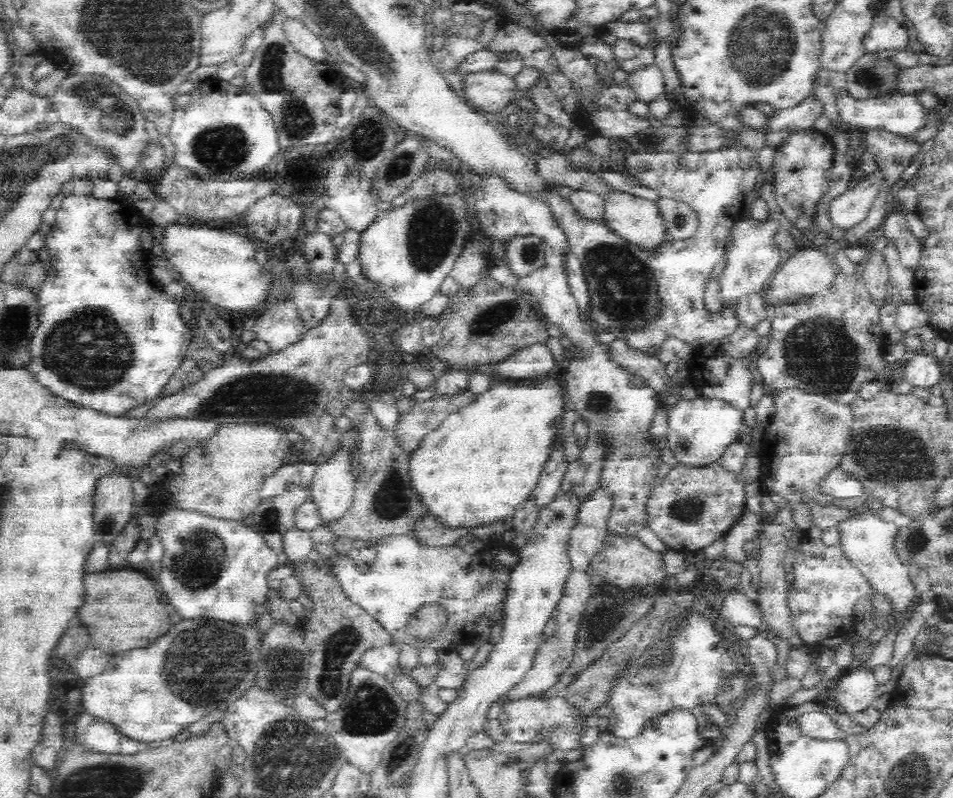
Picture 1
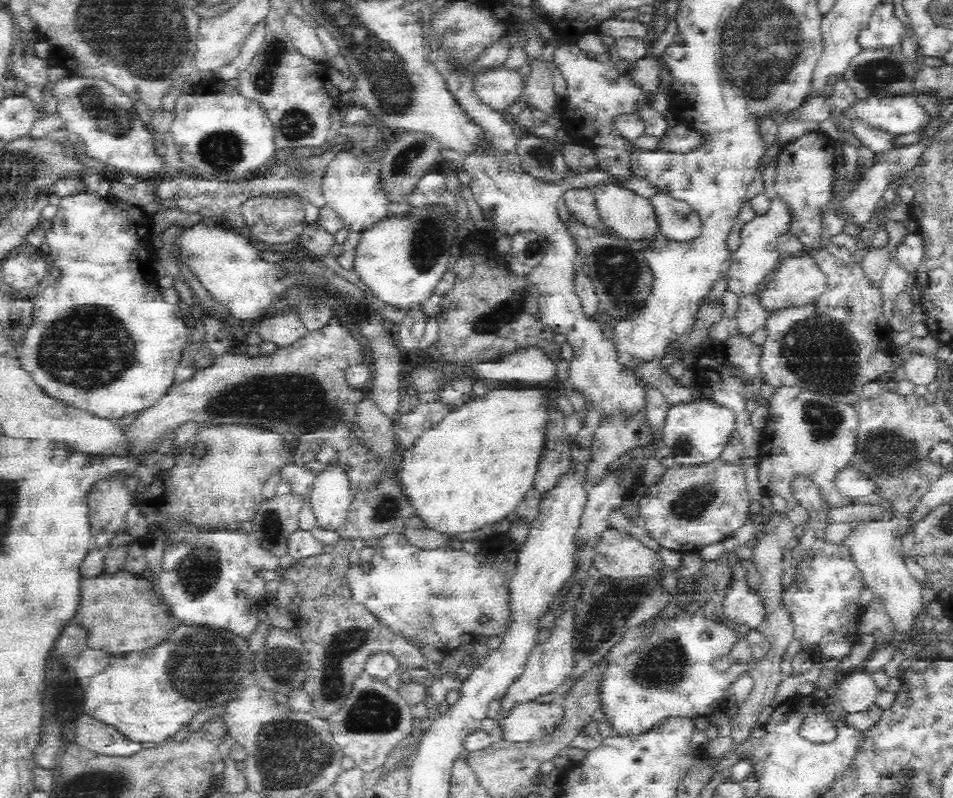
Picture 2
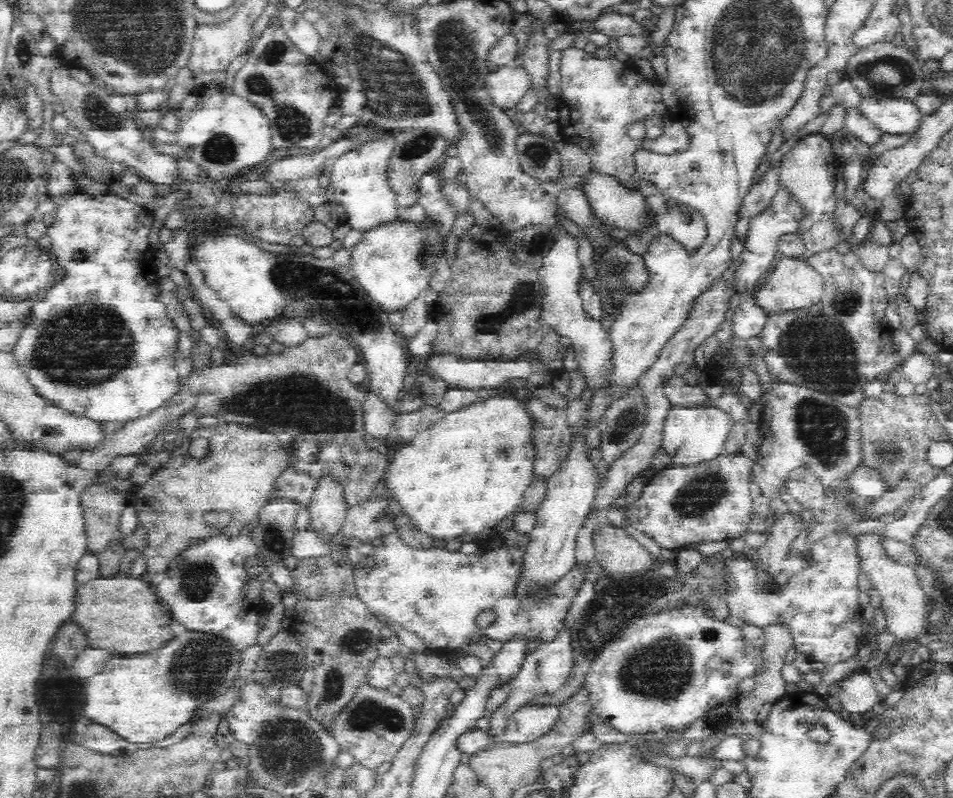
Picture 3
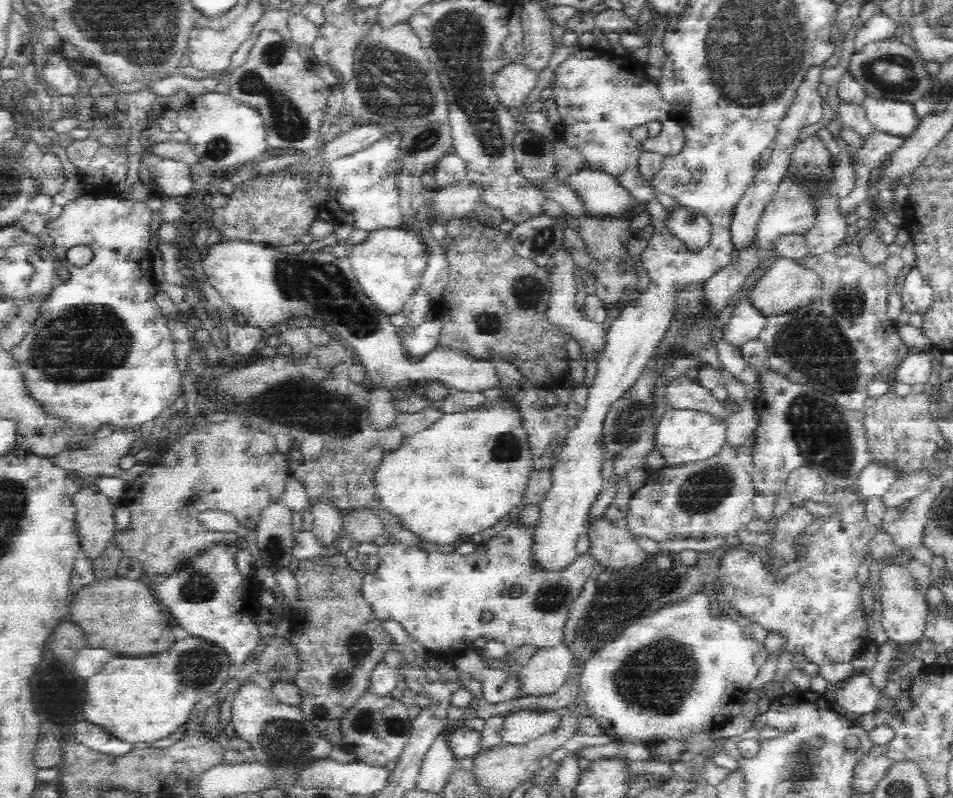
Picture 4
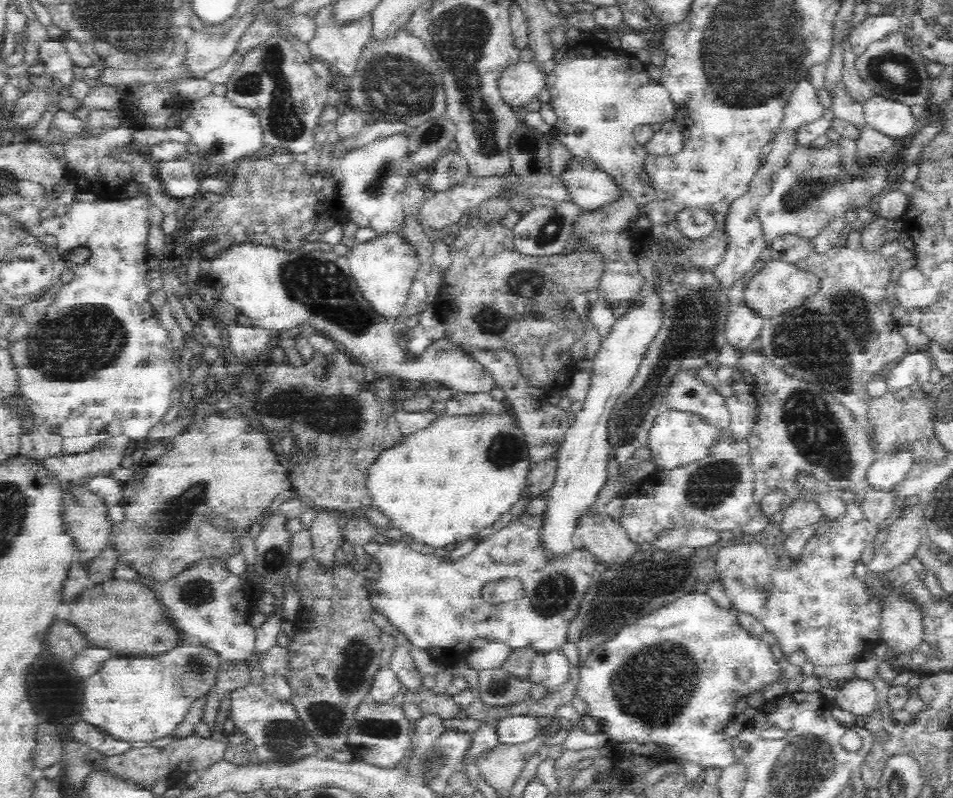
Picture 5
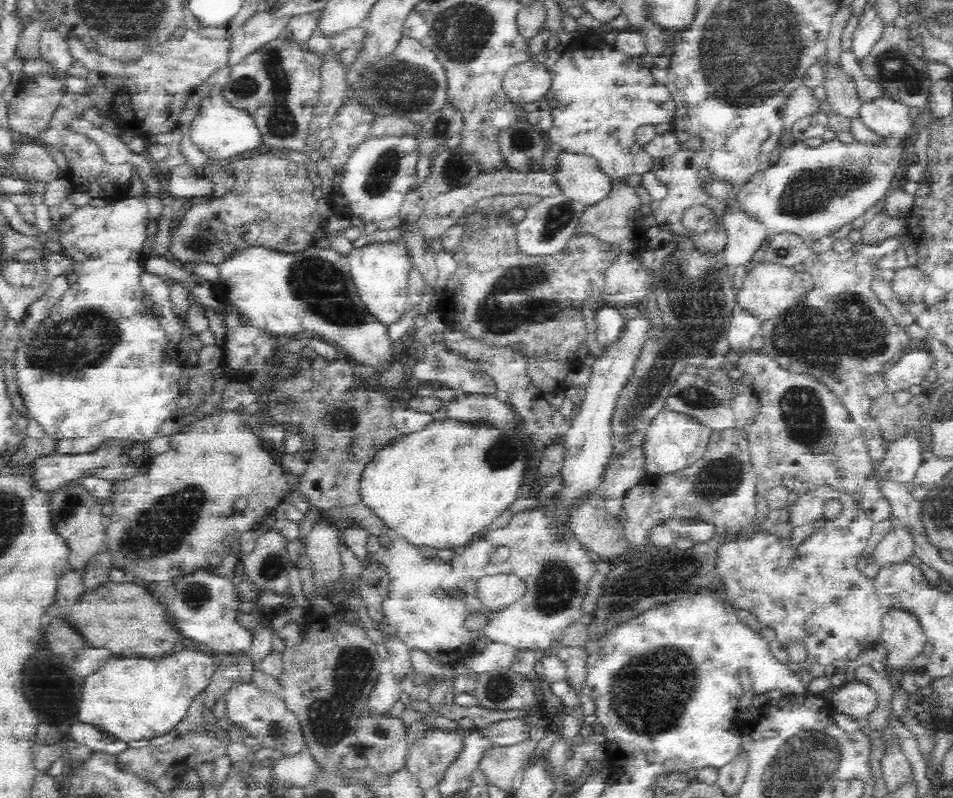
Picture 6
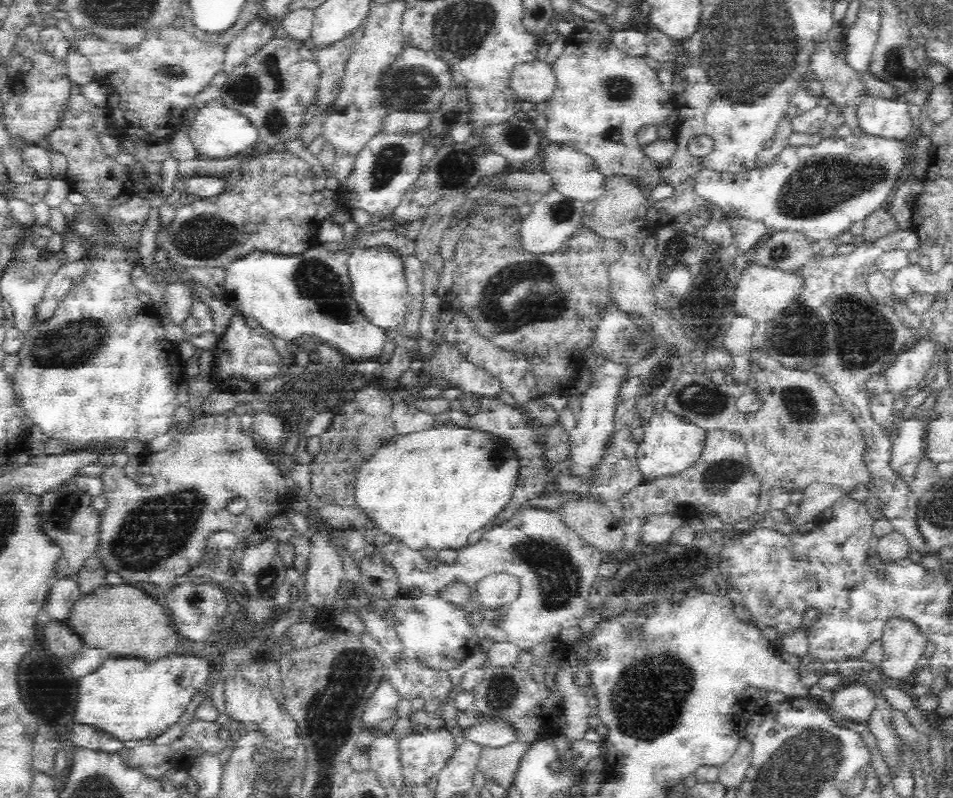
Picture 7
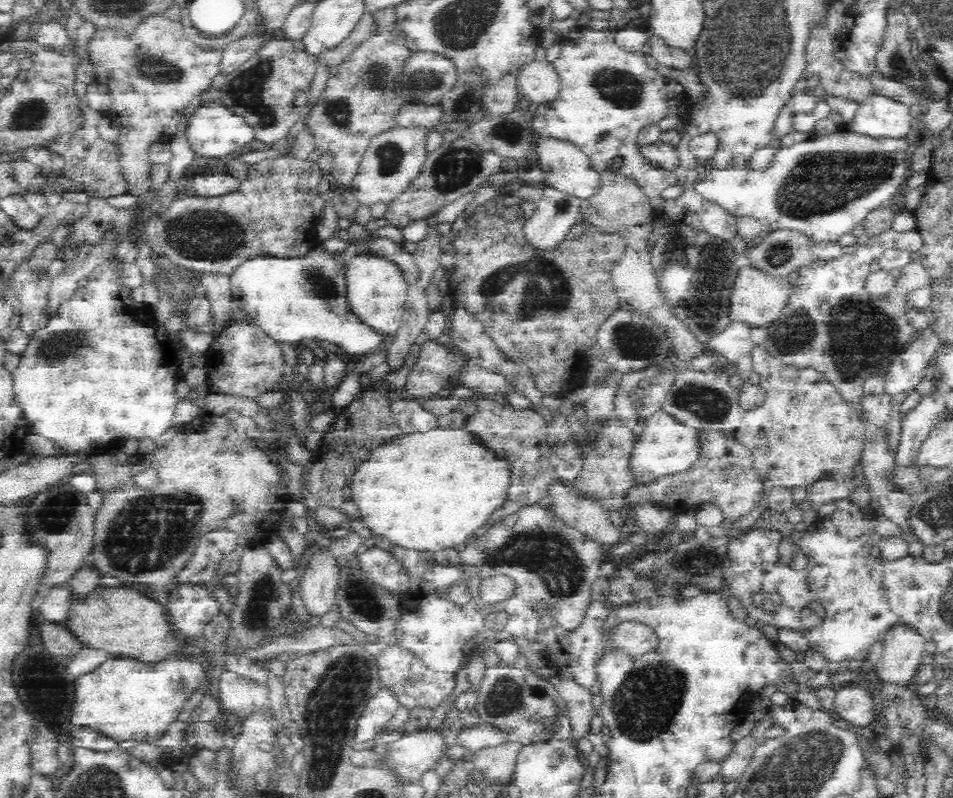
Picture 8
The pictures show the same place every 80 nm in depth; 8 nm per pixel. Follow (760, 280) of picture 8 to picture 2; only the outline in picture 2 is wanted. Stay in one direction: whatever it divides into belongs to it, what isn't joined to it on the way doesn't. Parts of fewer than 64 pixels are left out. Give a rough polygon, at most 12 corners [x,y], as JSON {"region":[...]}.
{"region":[[805,254],[781,257],[758,293],[769,313],[814,304],[826,276]]}

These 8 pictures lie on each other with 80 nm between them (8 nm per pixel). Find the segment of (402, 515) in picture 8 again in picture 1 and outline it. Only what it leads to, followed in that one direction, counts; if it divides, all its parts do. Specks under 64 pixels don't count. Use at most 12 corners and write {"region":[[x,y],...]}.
{"region":[[494,380],[409,455],[444,528],[531,498],[568,404]]}

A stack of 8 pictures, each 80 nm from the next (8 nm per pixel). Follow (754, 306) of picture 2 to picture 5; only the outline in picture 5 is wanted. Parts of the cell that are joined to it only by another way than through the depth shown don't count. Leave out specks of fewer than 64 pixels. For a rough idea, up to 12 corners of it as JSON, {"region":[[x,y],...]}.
{"region":[[740,301],[731,306],[726,342],[747,350],[763,318]]}

